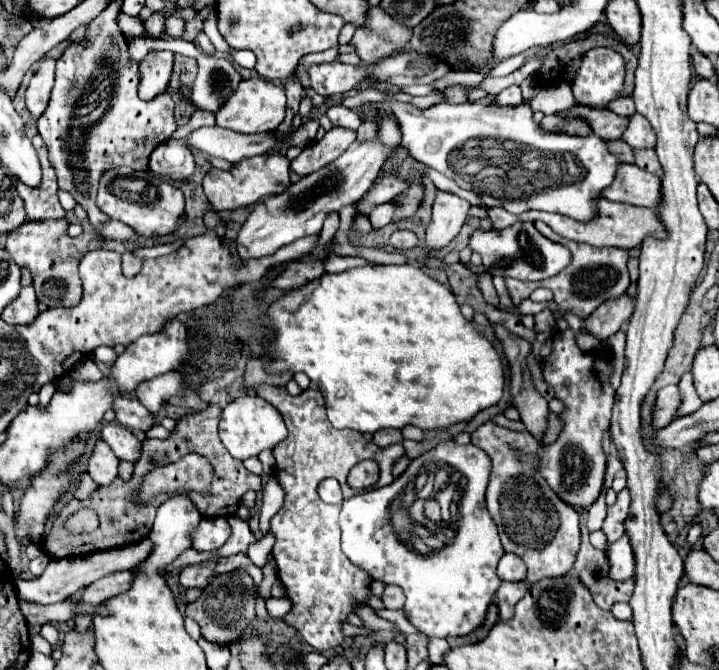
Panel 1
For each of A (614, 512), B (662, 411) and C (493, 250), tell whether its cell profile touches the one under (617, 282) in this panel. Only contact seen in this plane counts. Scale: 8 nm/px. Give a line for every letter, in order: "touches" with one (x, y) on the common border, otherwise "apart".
A: apart
B: apart
C: touches (553, 275)

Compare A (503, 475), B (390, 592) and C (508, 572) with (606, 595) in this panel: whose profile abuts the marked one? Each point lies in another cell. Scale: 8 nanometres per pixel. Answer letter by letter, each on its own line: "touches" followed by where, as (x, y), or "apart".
A: touches (579, 545)
B: apart
C: apart

